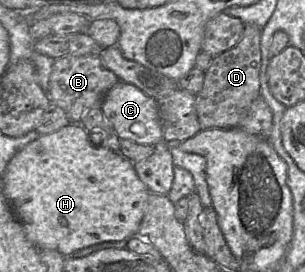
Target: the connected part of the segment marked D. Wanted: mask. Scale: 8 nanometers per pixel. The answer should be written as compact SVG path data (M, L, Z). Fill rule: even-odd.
M244 23L240 41L231 49L214 57L205 71L203 87L195 96L196 112L201 130L235 128L245 116L251 104L261 96L261 29L252 23Z

